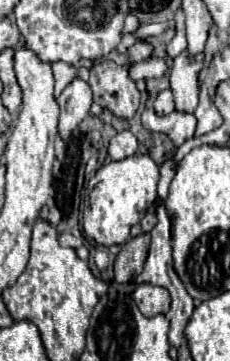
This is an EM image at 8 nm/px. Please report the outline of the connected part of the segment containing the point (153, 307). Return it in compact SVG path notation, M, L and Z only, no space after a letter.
M141 284L135 288L133 292L133 300L137 302L137 308L141 310L141 314L145 314L147 318L153 318L157 314L167 314L169 312L169 292L161 286L153 286L153 284Z

